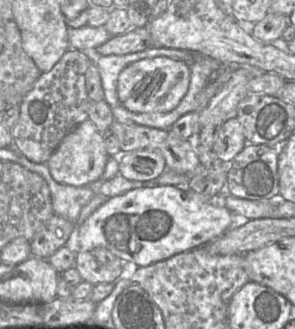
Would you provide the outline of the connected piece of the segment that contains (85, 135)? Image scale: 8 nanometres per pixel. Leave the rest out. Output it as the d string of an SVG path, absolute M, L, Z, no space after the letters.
M87 119L62 139L45 164L56 182L80 187L97 181L102 176L109 157L105 146L105 136L97 130L91 120Z

